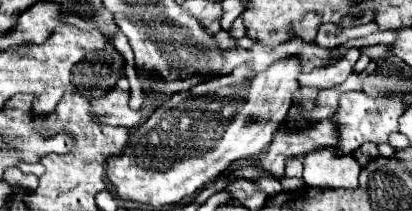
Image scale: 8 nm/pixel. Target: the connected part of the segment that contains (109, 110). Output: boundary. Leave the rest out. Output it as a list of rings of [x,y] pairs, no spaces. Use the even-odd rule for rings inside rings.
[[[114,89],[114,93],[108,93],[98,101],[90,101],[94,105],[94,117],[98,117],[98,121],[106,121],[106,125],[140,125],[142,113],[128,105],[128,97],[126,89]]]

